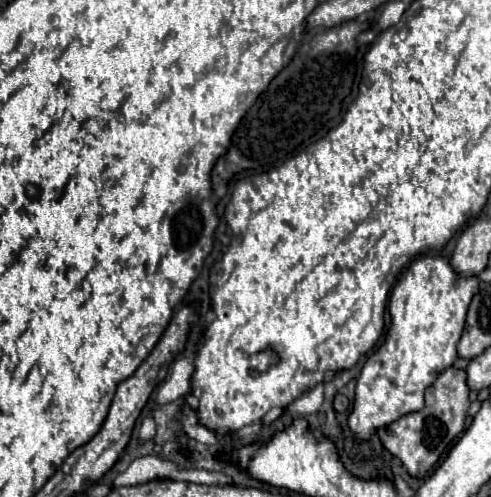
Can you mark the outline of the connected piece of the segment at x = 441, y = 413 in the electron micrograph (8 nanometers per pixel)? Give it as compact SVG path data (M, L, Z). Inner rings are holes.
M447 367L439 373L437 381L425 393L425 407L417 413L407 413L401 419L393 421L391 425L377 431L383 447L395 455L407 473L415 479L429 477L441 459L453 449L459 435L465 431L465 419L469 409L469 385L467 385L467 371Z

